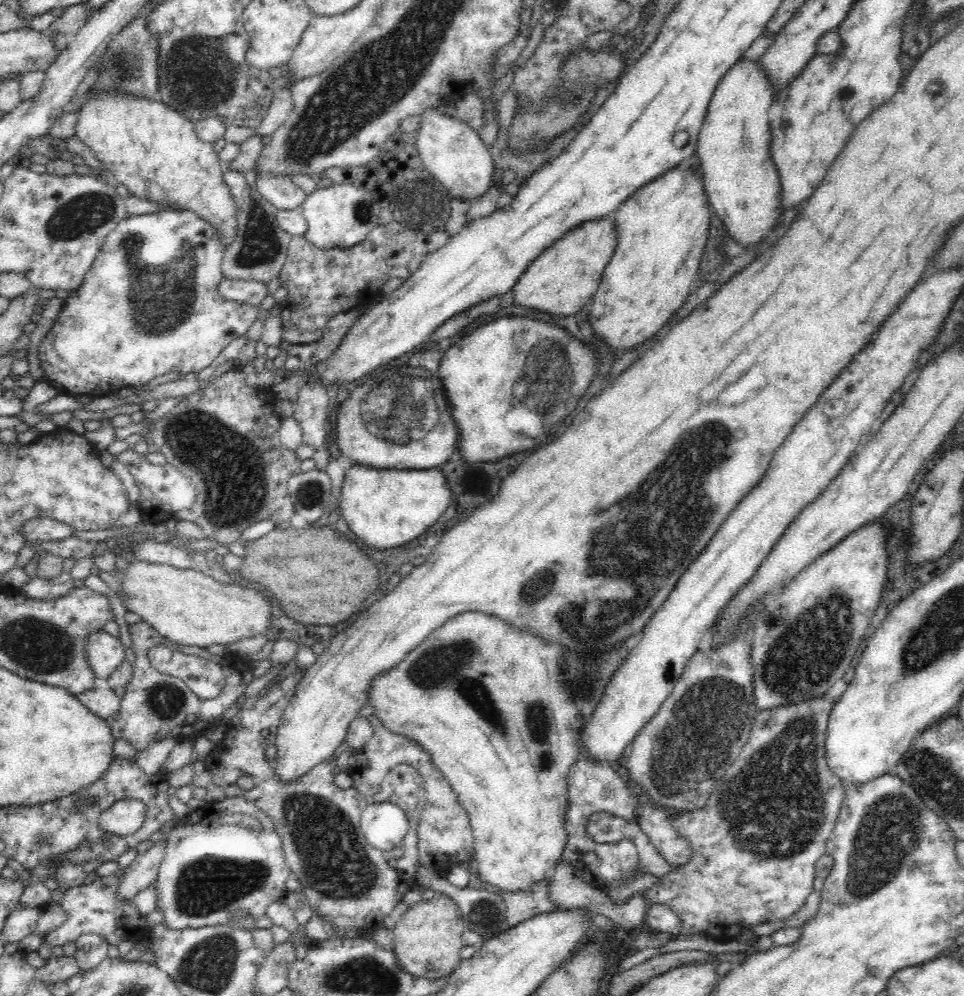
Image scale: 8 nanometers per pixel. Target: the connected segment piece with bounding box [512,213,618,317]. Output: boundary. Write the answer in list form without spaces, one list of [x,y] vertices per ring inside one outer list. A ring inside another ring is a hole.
[[[608,213],[602,218],[581,222],[530,261],[516,284],[513,284],[513,303],[538,308],[549,312],[551,316],[568,316],[580,312],[582,306],[596,294],[606,264],[614,254],[616,240],[618,233],[614,214]]]

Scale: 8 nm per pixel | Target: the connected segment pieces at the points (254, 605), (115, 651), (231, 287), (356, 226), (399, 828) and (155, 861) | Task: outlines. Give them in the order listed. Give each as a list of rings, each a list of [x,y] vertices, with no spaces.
[[[130,559],[128,570],[122,576],[122,589],[124,589],[124,606],[127,611],[136,612],[150,626],[154,627],[163,637],[171,642],[182,645],[208,648],[210,645],[229,645],[244,639],[254,638],[263,634],[270,628],[272,618],[272,602],[262,592],[254,588],[246,588],[240,584],[248,584],[238,580],[230,583],[220,582],[212,576],[204,575],[198,568],[188,570],[179,569],[172,565],[159,565],[158,563]]]
[[[102,631],[90,634],[86,657],[88,657],[90,667],[94,669],[96,678],[104,683],[124,662],[126,651],[118,636],[115,637]]]
[[[223,278],[217,286],[217,293],[224,300],[250,303],[259,306],[266,294],[266,285],[257,280],[228,280]]]
[[[348,182],[330,184],[326,188],[312,190],[299,204],[307,222],[306,230],[301,234],[306,242],[316,248],[328,250],[333,248],[350,248],[366,238],[375,226],[378,226],[380,206],[378,202],[370,208],[370,216],[356,216],[356,188]]]
[[[391,802],[368,805],[361,814],[361,829],[373,848],[392,850],[405,838],[409,822],[401,808]]]
[[[160,835],[157,839],[153,839],[152,846],[144,854],[138,854],[132,864],[121,871],[119,894],[123,900],[135,900],[140,890],[155,883],[160,864],[165,858],[168,842],[166,836]]]

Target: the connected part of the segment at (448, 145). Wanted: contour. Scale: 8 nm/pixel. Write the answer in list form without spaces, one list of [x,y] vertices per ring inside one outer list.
[[[435,106],[424,109],[418,115],[419,123],[414,130],[415,147],[424,169],[448,189],[452,198],[479,198],[492,186],[491,176],[495,166],[479,133],[454,116],[438,111]]]

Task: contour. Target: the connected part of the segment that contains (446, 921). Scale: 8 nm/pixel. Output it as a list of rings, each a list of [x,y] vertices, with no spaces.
[[[435,894],[430,900],[420,900],[402,914],[393,928],[393,951],[404,970],[413,976],[434,980],[451,975],[461,962],[459,952],[465,945],[462,935],[465,923],[459,907],[446,894]]]

